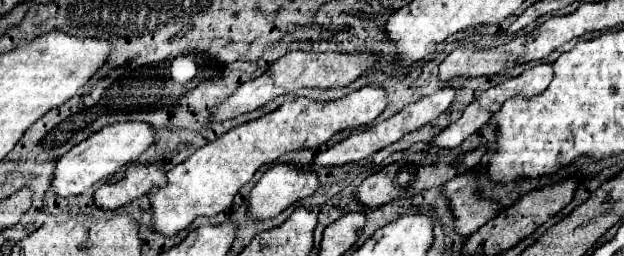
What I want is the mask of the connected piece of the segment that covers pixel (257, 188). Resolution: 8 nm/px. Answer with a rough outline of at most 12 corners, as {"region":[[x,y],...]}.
{"region":[[272,165],[248,193],[266,221],[320,187],[316,173]]}

